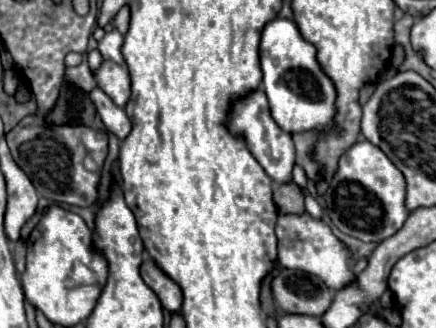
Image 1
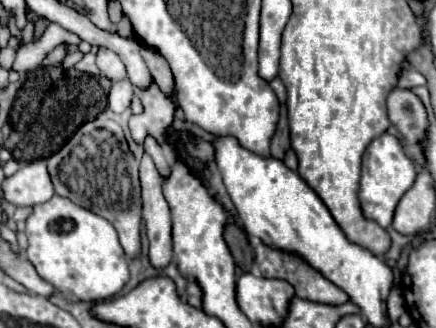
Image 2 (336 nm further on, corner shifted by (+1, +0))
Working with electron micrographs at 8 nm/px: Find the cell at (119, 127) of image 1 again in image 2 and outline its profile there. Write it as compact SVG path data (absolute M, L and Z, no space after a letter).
M123 78L121 82L115 82L109 92L109 108L113 112L123 112L129 108L131 98L133 98L133 84L127 78Z

